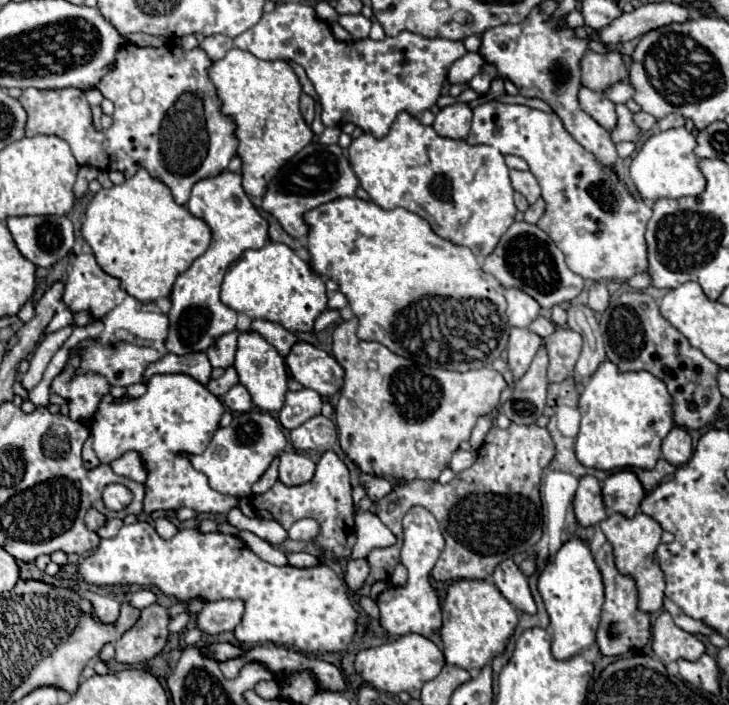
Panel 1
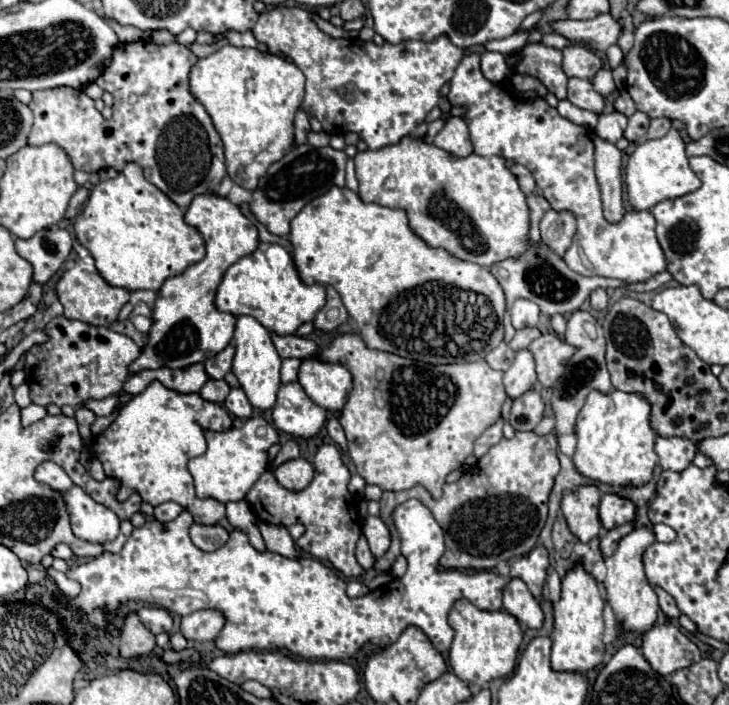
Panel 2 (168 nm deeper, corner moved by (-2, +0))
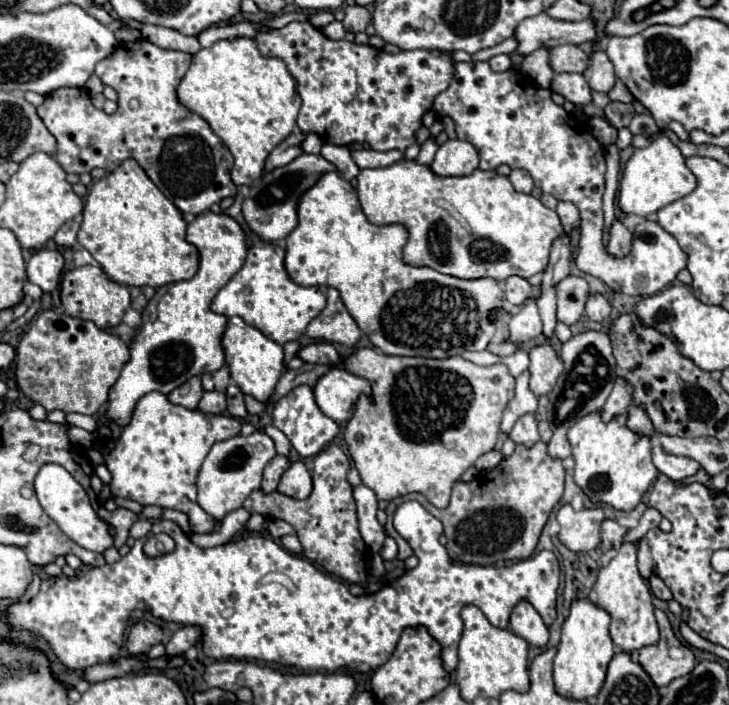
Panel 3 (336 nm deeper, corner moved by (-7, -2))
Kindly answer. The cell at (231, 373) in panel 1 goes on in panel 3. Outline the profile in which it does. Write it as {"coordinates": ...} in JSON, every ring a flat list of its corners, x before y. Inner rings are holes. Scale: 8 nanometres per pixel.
{"coordinates":[[217,390,205,392,197,408,205,414,223,414,227,410,227,396,225,392,217,392]]}

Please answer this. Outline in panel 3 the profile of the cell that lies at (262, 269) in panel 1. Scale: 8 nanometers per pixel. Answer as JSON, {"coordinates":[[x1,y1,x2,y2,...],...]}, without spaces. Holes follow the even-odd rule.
{"coordinates":[[263,244,249,248,243,268,217,292,211,302,211,310,227,318,243,318,247,324,259,328,267,338,283,346,289,340,297,340,305,332,307,324,319,316,325,304,327,296,321,288,305,288,289,278,285,270,285,250,281,244]]}

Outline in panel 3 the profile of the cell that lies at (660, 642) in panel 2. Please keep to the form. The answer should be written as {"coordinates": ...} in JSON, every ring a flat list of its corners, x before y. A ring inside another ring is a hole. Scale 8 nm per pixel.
{"coordinates":[[655,610,655,618,659,624,661,638,657,644,639,650,637,662,645,668,651,680,661,688,667,686,671,680,689,674,697,666,697,660,691,648,677,640,665,612]]}

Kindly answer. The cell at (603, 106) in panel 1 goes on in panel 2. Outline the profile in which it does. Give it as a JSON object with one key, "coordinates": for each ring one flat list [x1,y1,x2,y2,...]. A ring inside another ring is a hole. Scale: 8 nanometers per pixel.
{"coordinates":[[570,78,568,80,568,100,578,108,584,108,596,114,604,110,604,98,598,92,594,92,590,80]]}

